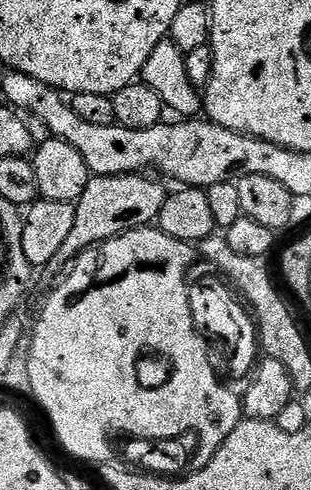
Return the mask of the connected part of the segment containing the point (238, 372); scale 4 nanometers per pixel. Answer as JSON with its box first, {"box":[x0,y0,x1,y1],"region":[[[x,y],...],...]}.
{"box":[188,277,258,380],"region":[[[202,277],[189,286],[188,296],[196,328],[201,335],[226,343],[232,353],[228,359],[228,371],[234,378],[243,380],[251,374],[258,359],[258,329],[247,308],[242,303],[240,305],[229,291],[218,278]]]}

